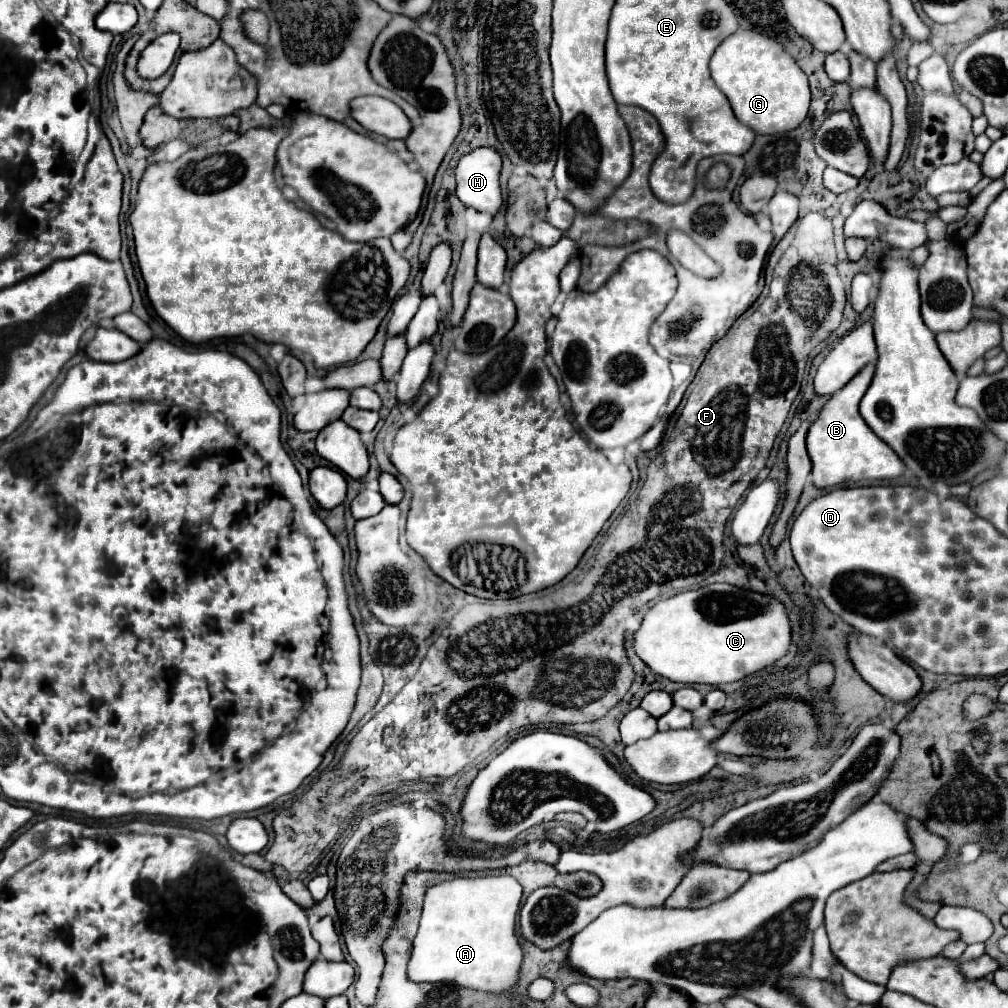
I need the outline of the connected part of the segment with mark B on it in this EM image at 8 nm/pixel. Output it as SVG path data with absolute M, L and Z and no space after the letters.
M865 366L843 390L833 394L827 404L821 408L817 420L811 424L807 434L807 450L813 462L813 484L817 488L831 488L845 482L861 482L861 480L895 480L905 472L903 460L879 440L871 428L867 428L865 420L859 414L859 402L867 392L875 366Z

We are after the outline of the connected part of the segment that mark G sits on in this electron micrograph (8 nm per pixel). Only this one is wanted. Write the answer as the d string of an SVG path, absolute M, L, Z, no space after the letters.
M739 28L715 50L709 70L717 88L729 98L737 120L757 134L789 132L807 118L811 102L807 76L781 44L765 34Z

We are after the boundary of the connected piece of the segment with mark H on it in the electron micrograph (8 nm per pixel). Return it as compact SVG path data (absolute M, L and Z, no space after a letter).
M475 148L465 154L457 168L457 196L465 206L495 214L501 208L503 196L499 186L503 158L495 148Z

